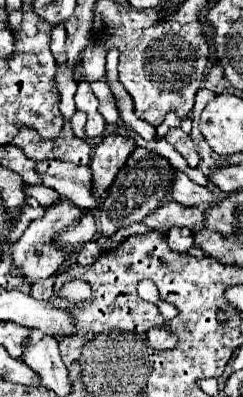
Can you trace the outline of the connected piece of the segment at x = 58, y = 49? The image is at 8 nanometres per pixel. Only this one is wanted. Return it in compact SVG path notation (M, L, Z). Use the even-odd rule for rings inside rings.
M64 24L52 26L50 50L52 50L52 54L54 54L54 58L56 58L56 62L58 62L58 64L64 64L64 62L68 62L68 56L66 56L64 44L66 44L66 28L64 28Z

